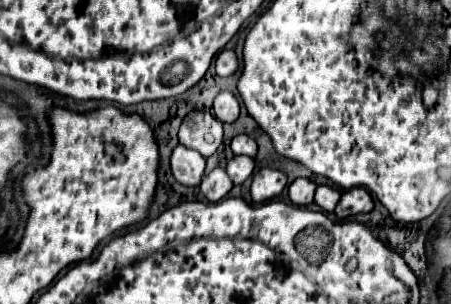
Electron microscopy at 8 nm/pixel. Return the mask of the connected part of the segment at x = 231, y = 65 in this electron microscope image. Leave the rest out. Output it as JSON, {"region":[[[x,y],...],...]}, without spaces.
{"region":[[[222,50],[216,58],[218,76],[230,76],[238,70],[238,56],[232,50]]]}

